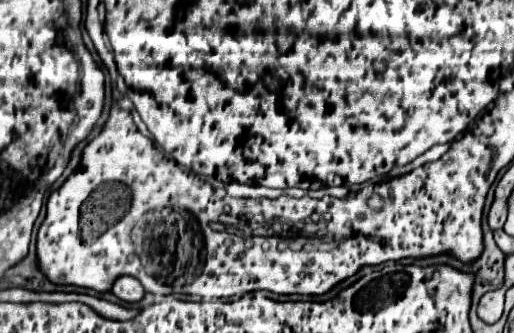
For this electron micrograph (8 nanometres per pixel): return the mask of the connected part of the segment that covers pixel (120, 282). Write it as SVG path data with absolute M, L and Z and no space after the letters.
M134 276L116 278L116 282L112 286L112 292L124 302L140 302L142 296L144 296L144 288Z

